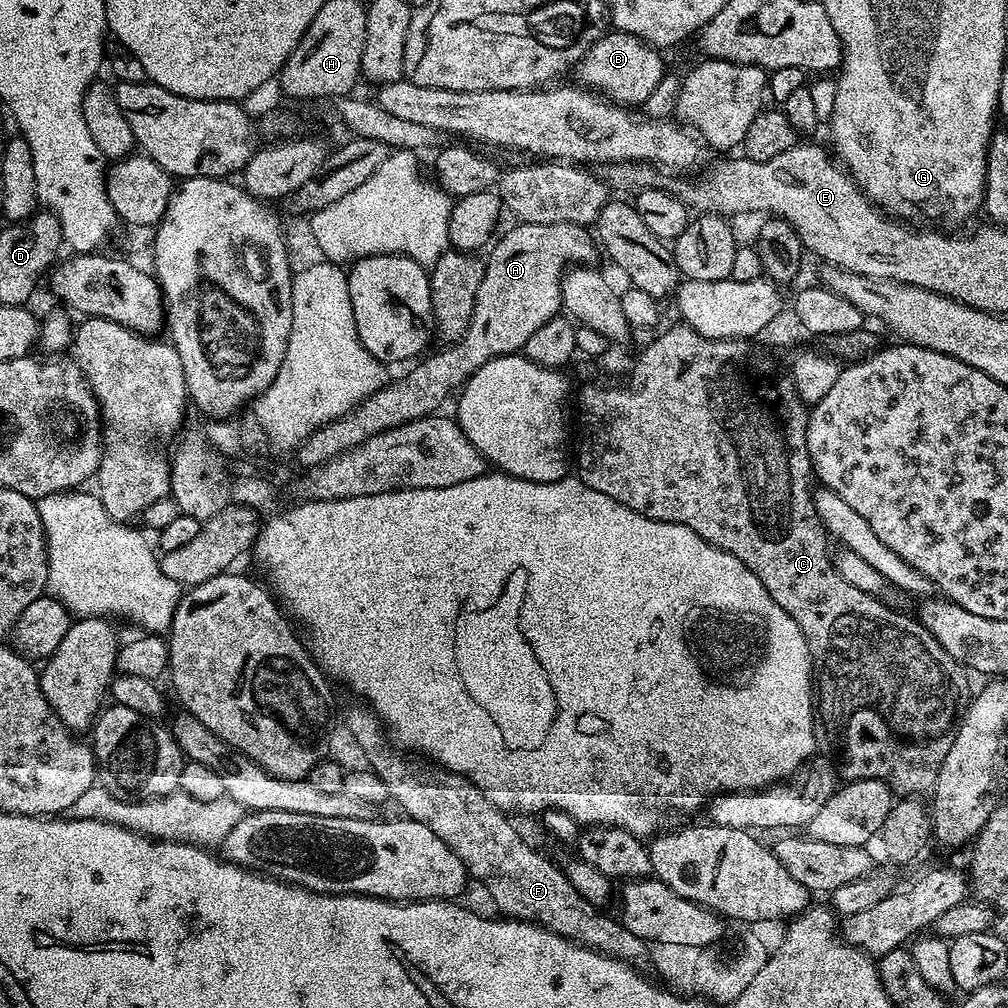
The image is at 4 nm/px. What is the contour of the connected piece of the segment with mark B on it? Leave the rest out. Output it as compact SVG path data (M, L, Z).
M608 30L598 38L598 42L594 42L590 46L590 50L586 50L586 54L574 69L574 75L580 79L577 81L583 87L595 90L615 103L625 106L640 106L643 105L646 98L650 98L650 94L654 94L658 82L662 82L662 78L666 74L664 60L660 56L663 55L657 49L645 40L639 40L634 34Z

